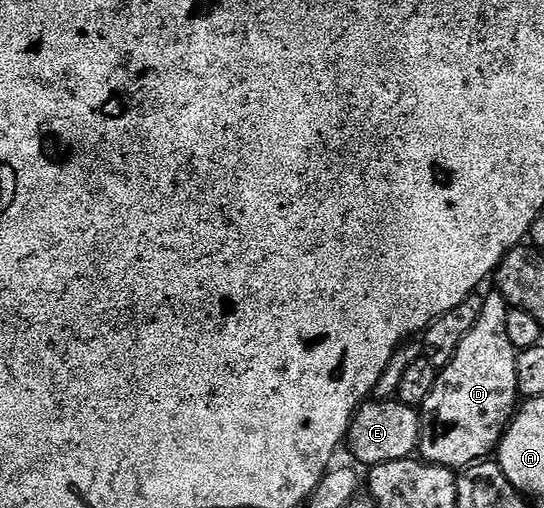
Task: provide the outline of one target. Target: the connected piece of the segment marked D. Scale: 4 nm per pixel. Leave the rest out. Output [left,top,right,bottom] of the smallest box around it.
[418,293,520,469]

